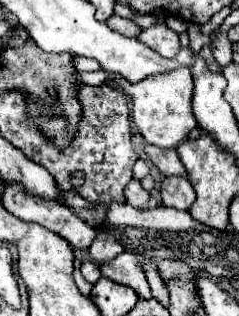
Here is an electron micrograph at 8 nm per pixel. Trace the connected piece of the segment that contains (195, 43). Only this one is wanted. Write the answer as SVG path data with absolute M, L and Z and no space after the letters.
M192 23L192 25L188 27L188 35L190 35L190 51L192 51L194 55L198 55L198 53L200 53L200 49L202 49L204 45L210 45L216 38L216 33L218 30L219 27L208 37L206 37L206 35L202 35L202 33L198 31L198 25L196 25L196 23Z

